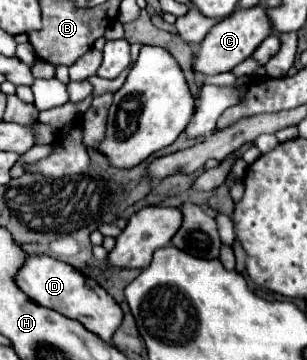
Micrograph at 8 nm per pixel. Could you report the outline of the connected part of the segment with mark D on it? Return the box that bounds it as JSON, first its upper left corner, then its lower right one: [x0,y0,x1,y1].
[16,255,124,343]

